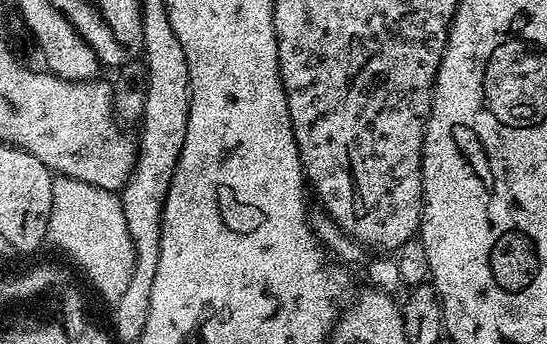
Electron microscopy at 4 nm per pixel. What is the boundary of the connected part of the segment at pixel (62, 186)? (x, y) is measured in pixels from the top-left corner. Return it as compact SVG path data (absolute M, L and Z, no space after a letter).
M54 177L47 238L89 277L90 284L109 304L116 304L127 284L131 284L135 248L129 235L129 221L123 216L123 204L114 191L101 190L74 178Z

